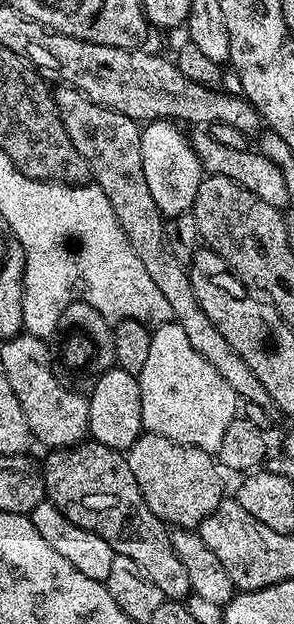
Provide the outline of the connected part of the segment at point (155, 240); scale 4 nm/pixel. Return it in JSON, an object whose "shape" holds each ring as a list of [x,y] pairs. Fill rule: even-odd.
{"shape":[[[60,86],[55,89],[54,95],[66,134],[78,154],[82,154],[87,162],[91,179],[104,191],[110,206],[116,211],[120,229],[131,242],[142,266],[146,266],[146,274],[154,278],[154,286],[158,286],[166,302],[170,302],[172,320],[180,324],[182,330],[186,330],[190,346],[194,346],[194,350],[198,350],[198,354],[202,354],[202,358],[206,358],[206,362],[213,364],[218,374],[226,378],[237,397],[257,403],[264,409],[271,409],[273,402],[266,386],[262,386],[262,382],[258,382],[258,374],[254,374],[254,370],[242,362],[234,346],[222,338],[222,330],[218,330],[218,326],[206,318],[206,310],[202,310],[202,306],[198,306],[198,298],[194,298],[194,286],[188,277],[188,268],[180,265],[174,253],[168,252],[168,244],[164,241],[166,220],[161,216],[158,206],[154,206],[154,198],[150,198],[150,186],[146,186],[146,174],[142,170],[141,125],[121,112],[94,103],[77,88]]]}

